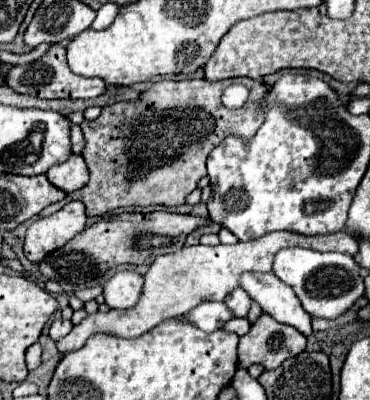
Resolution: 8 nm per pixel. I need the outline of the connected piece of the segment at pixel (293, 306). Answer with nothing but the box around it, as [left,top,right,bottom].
[241,273,311,335]

